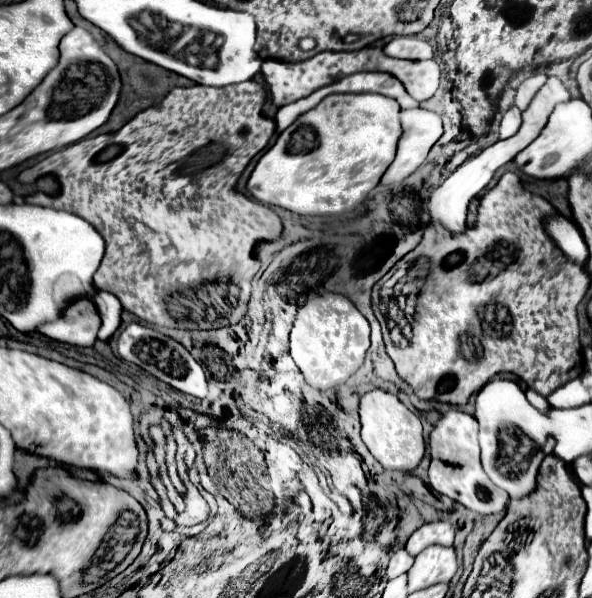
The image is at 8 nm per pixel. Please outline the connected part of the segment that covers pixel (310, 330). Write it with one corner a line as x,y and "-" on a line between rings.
325,293
299,307
291,329
291,357
311,387
331,389
345,383
363,365
367,349
369,323
345,295

